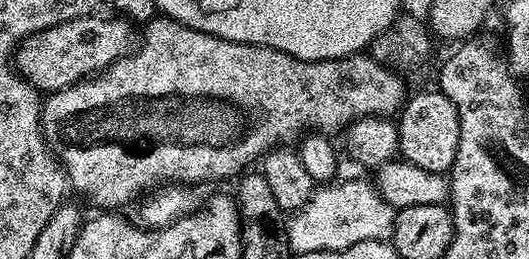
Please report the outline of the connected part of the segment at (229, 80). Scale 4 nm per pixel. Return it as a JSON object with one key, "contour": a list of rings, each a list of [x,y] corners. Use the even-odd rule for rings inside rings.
{"contour":[[[155,16],[151,18],[149,22],[145,23],[145,25],[141,27],[140,38],[141,41],[142,38],[144,41],[146,41],[143,46],[141,43],[141,45],[139,45],[137,48],[131,50],[129,54],[126,54],[120,60],[116,60],[106,70],[102,70],[96,75],[84,78],[82,79],[82,81],[77,82],[76,84],[72,84],[68,88],[64,88],[63,90],[53,91],[53,93],[51,93],[49,97],[47,97],[42,103],[42,135],[44,136],[44,140],[46,141],[47,148],[52,151],[54,157],[58,159],[58,162],[61,164],[63,170],[65,170],[66,181],[68,183],[69,189],[71,191],[79,190],[79,192],[82,193],[88,201],[95,202],[96,205],[100,206],[98,208],[122,208],[118,206],[124,205],[125,202],[132,201],[134,197],[136,197],[135,199],[137,199],[139,196],[145,195],[147,192],[153,191],[155,188],[169,183],[171,180],[181,180],[186,184],[195,184],[194,182],[206,182],[209,180],[209,178],[232,177],[231,179],[233,179],[235,176],[241,175],[247,168],[253,167],[250,165],[252,165],[254,161],[255,165],[255,163],[257,163],[259,160],[265,158],[271,150],[285,147],[287,144],[301,139],[302,136],[307,133],[307,131],[321,132],[327,136],[330,136],[333,135],[333,130],[338,130],[338,132],[345,131],[346,127],[351,126],[352,123],[354,123],[356,120],[360,120],[361,118],[393,115],[395,111],[397,111],[399,107],[403,105],[404,99],[408,94],[408,89],[406,90],[405,84],[402,83],[402,80],[404,80],[403,75],[399,73],[399,71],[391,70],[389,67],[382,65],[381,63],[376,61],[376,59],[367,56],[365,53],[354,54],[351,58],[337,58],[336,60],[320,60],[319,62],[309,62],[308,60],[300,60],[296,56],[288,56],[284,52],[272,49],[270,46],[253,46],[252,44],[244,44],[243,42],[229,42],[228,40],[224,40],[223,38],[217,38],[216,36],[212,36],[211,34],[205,34],[203,30],[193,30],[192,28],[188,28],[184,24],[180,24],[176,20],[172,20],[171,18],[167,18],[165,16]]]}

